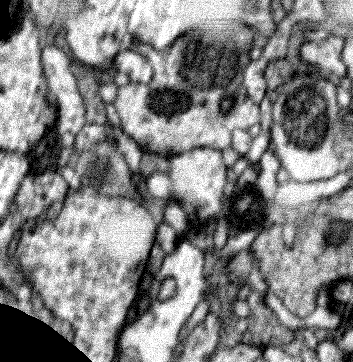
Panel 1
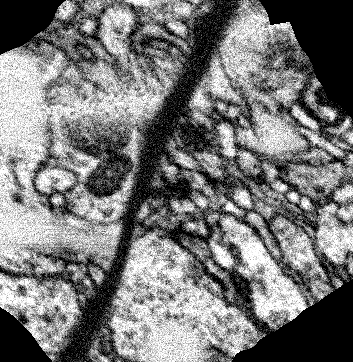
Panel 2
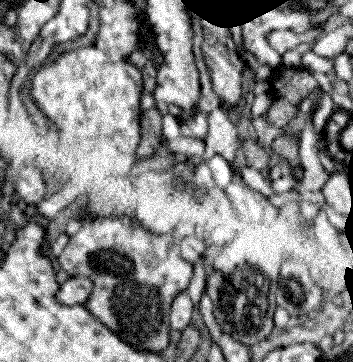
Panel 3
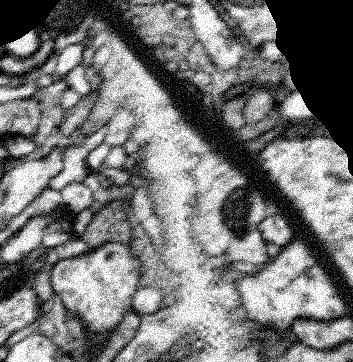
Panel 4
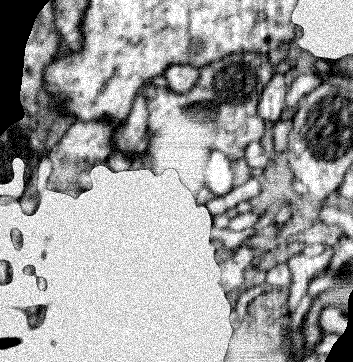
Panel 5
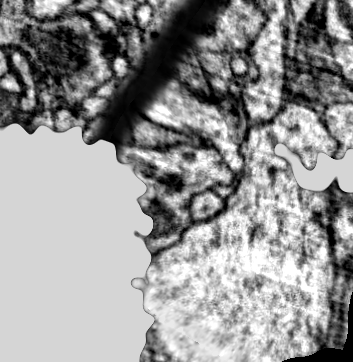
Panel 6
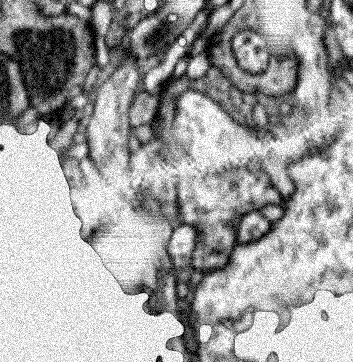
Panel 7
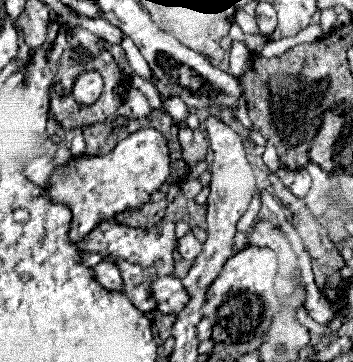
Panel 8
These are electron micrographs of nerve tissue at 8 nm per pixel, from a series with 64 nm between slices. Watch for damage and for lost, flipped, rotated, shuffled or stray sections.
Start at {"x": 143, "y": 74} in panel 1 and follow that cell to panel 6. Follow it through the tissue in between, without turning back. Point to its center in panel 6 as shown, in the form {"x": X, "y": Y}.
{"x": 207, "y": 204}

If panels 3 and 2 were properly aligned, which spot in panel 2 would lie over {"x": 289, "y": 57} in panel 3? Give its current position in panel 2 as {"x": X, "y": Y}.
{"x": 341, "y": 198}

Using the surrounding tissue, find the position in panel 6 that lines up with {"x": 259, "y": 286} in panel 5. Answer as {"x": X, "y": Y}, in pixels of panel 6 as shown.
{"x": 106, "y": 91}

